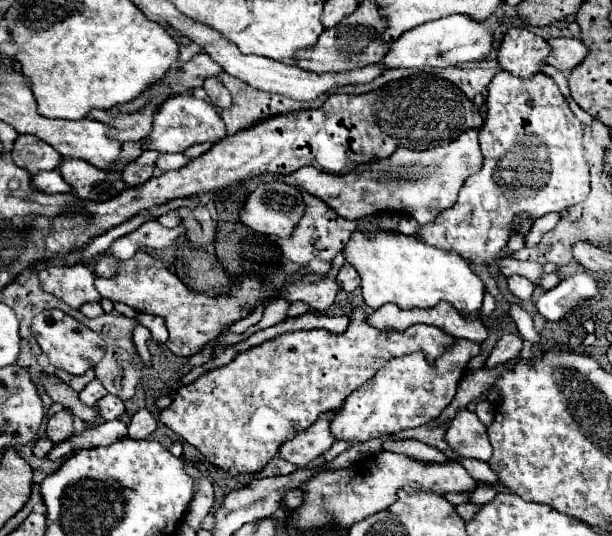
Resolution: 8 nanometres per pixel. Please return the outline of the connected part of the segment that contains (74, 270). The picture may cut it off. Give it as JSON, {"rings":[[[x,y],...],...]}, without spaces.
{"rings":[[[94,262],[75,264],[75,266],[56,265],[43,268],[37,276],[41,288],[59,296],[71,308],[79,308],[85,302],[99,302],[93,275]]]}

